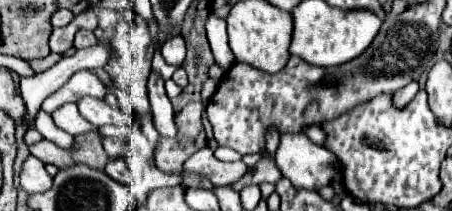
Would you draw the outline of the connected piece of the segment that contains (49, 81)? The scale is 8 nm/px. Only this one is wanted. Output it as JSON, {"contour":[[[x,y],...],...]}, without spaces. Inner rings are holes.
{"contour":[[[97,42],[95,48],[79,50],[75,56],[59,60],[55,66],[51,66],[41,74],[21,76],[21,96],[23,96],[23,102],[27,104],[27,128],[33,126],[43,100],[51,96],[51,92],[57,92],[71,78],[71,74],[83,68],[93,70],[93,68],[105,66],[107,60],[109,60],[107,46],[103,42]],[[97,52],[101,54],[99,58],[95,56]]]}

